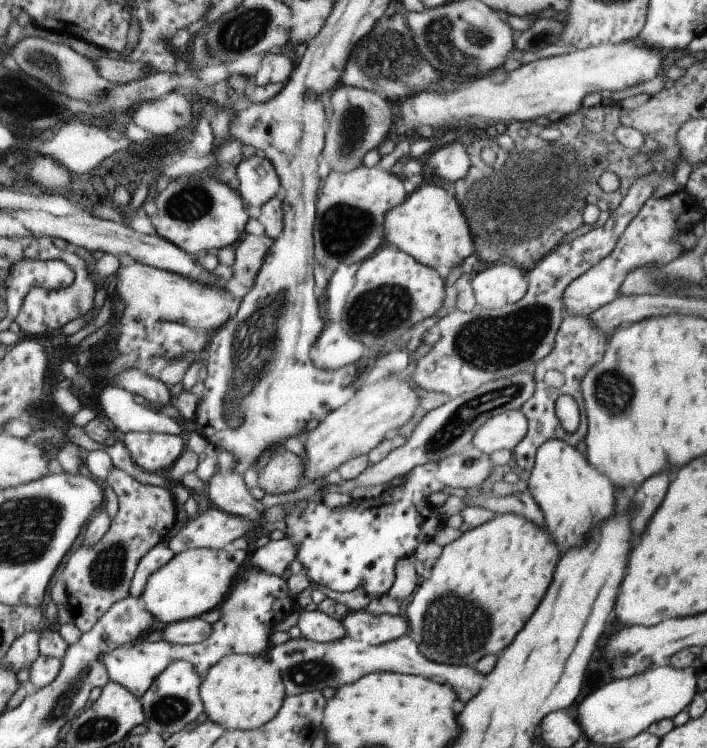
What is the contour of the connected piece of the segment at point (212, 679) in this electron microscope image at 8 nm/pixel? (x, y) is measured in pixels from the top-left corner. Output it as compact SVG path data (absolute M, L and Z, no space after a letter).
M228 654L213 664L202 679L200 698L203 712L228 731L256 731L278 714L284 702L285 686L282 684L280 672L272 660L250 654Z

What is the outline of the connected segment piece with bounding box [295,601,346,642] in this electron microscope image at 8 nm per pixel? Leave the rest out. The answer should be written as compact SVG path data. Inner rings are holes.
M298 601L296 612L299 613L298 628L304 638L314 642L332 642L346 634L342 621L337 620L319 610L306 611Z

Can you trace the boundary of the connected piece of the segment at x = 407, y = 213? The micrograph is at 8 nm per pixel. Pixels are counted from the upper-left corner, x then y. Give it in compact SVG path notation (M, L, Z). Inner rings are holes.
M434 184L422 186L408 194L402 204L386 212L384 240L430 268L460 266L468 256L476 254L476 248L469 223L458 206L458 200L446 188Z

